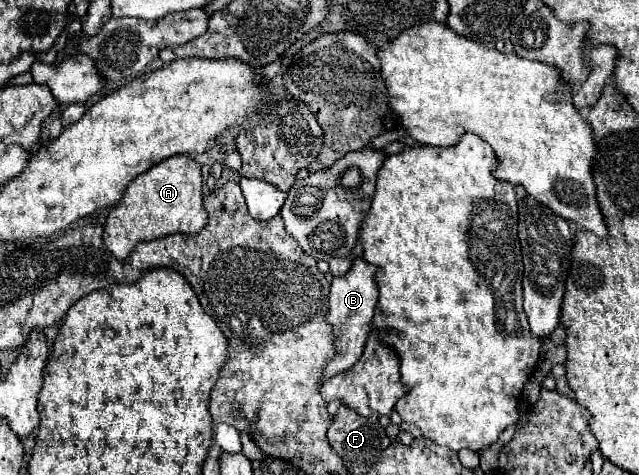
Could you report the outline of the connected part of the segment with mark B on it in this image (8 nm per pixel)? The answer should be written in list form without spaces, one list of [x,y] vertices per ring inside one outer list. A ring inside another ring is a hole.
[[[361,257],[353,259],[351,269],[341,275],[335,277],[331,281],[331,293],[329,293],[329,313],[327,313],[327,321],[331,321],[333,329],[335,329],[335,359],[325,367],[325,379],[329,379],[329,375],[341,373],[351,369],[351,365],[357,363],[357,359],[363,353],[365,341],[371,333],[371,321],[373,321],[373,313],[375,313],[375,305],[377,305],[377,297],[379,297],[379,289],[377,289],[377,269],[371,267],[371,263],[363,261]]]

